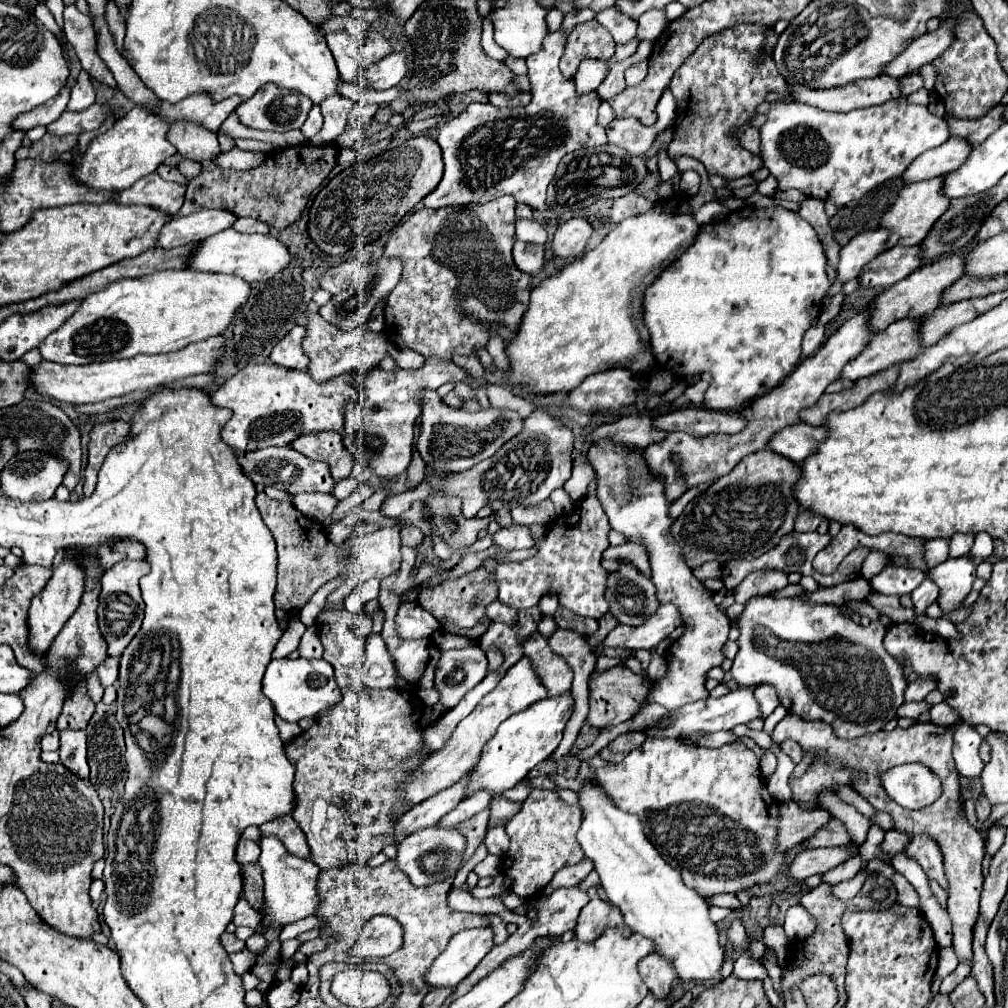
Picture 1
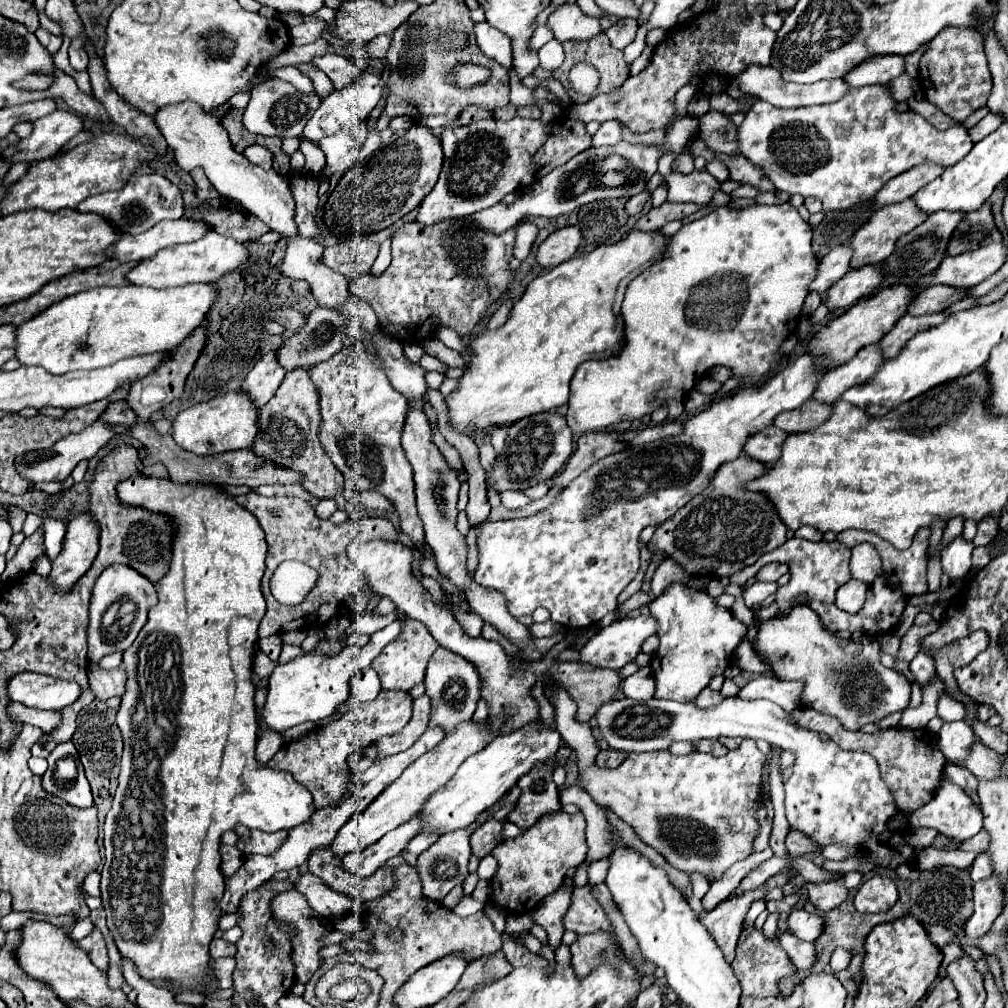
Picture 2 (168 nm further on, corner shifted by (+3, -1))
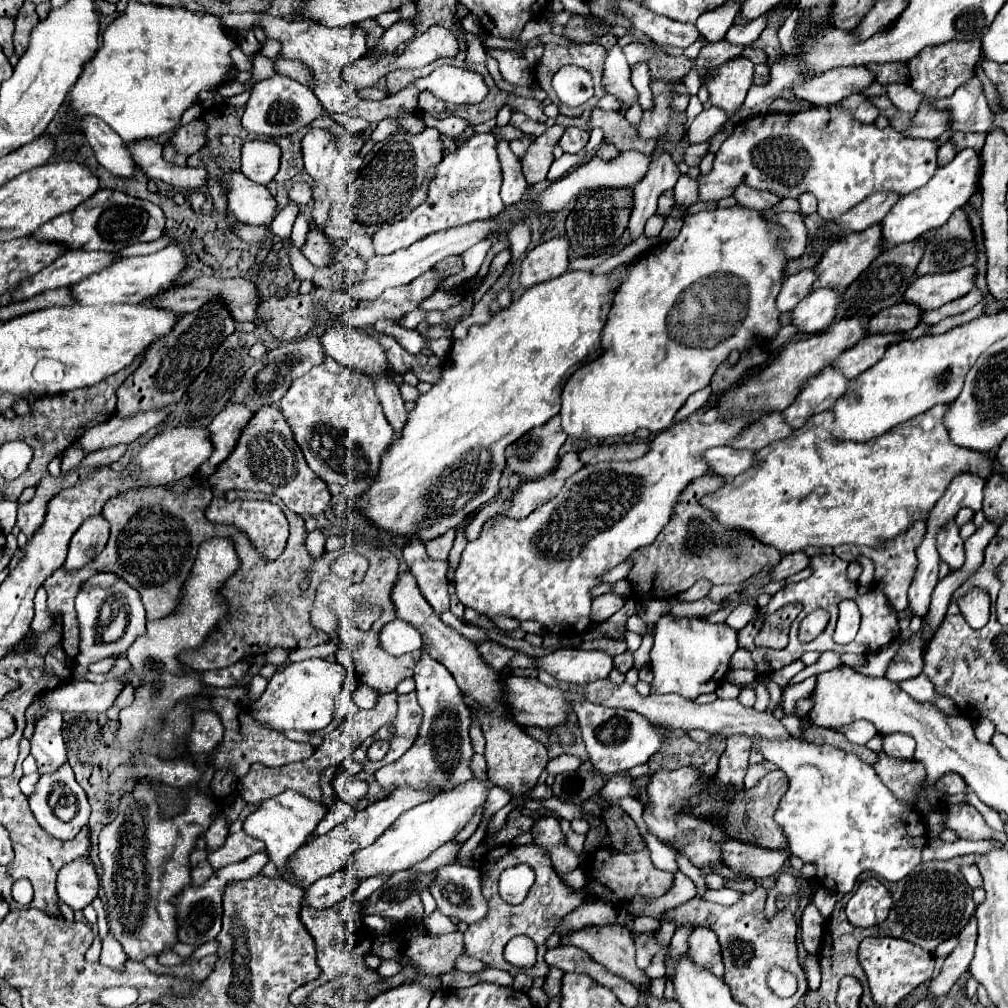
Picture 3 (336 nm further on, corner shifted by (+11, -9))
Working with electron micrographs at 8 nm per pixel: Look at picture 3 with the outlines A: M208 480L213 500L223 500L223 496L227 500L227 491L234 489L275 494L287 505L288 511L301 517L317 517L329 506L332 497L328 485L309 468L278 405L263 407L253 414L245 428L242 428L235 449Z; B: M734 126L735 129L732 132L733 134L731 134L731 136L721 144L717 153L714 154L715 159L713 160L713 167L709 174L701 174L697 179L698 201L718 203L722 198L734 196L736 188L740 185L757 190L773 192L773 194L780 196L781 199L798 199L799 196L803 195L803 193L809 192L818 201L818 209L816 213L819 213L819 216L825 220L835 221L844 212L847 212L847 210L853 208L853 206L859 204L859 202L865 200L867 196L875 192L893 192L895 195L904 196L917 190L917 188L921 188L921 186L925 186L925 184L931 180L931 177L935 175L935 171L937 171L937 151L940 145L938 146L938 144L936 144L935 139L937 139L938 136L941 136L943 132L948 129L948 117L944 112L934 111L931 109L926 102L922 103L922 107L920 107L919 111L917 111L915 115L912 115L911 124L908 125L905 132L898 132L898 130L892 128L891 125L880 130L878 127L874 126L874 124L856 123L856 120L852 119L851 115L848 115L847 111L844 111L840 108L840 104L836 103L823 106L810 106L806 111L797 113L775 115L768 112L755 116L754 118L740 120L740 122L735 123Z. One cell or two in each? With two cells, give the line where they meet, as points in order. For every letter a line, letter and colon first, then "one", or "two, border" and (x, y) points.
A: one
B: two, border (902, 132), (903, 136), (934, 141)

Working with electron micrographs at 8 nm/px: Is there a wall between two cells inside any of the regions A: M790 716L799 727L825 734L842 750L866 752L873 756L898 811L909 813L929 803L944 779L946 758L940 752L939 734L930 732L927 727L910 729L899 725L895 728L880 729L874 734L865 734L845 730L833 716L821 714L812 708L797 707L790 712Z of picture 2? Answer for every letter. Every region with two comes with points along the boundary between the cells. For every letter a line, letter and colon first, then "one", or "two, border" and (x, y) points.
A: one

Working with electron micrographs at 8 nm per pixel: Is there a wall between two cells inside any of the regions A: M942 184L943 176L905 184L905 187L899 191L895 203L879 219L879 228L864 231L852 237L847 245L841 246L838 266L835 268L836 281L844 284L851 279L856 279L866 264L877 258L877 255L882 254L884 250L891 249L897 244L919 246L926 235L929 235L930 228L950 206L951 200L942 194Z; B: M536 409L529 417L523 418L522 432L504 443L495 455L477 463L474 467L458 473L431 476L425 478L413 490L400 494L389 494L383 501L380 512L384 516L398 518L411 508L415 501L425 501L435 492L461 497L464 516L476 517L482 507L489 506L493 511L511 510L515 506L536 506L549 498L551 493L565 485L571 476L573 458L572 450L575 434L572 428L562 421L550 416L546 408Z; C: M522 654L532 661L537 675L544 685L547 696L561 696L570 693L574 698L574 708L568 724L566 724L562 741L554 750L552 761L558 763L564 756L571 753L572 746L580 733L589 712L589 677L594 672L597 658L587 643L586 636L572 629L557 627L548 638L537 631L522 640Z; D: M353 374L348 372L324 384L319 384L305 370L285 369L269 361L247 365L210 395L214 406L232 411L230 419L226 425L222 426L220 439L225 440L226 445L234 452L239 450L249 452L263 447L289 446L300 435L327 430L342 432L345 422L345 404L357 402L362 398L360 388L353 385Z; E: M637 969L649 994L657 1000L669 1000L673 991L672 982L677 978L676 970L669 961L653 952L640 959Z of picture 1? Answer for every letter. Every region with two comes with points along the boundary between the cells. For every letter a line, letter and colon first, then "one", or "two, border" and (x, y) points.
A: two, border (879, 228), (884, 228), (888, 232), (884, 246), (885, 249)
B: one
C: two, border (548, 638), (547, 643), (549, 646), (567, 662), (573, 673), (570, 692)
D: one
E: one

